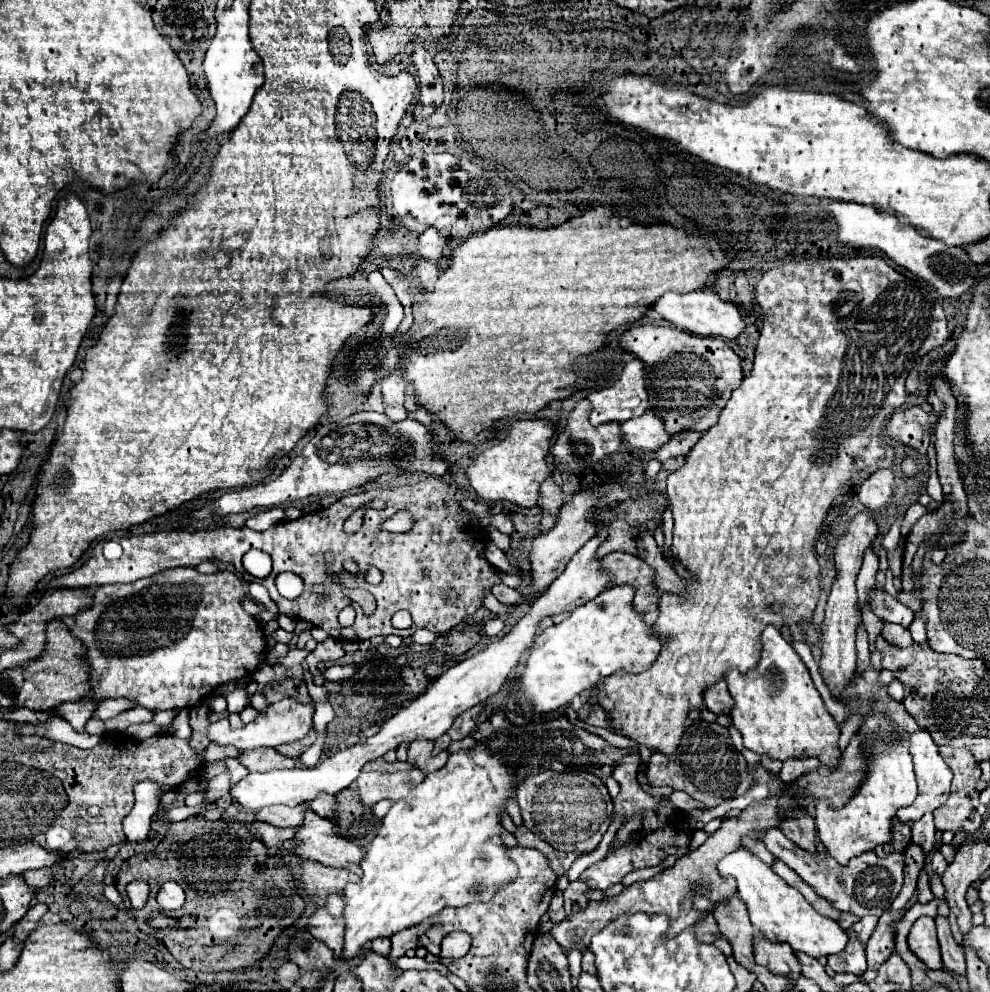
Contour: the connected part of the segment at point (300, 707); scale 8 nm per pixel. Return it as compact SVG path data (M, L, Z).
M282 699L278 703L268 703L266 709L260 711L258 717L252 723L244 725L242 729L232 729L228 719L210 723L208 739L220 745L234 745L238 751L248 751L256 747L278 747L284 743L294 743L294 741L304 739L312 727L312 717L314 717L312 703L298 703L296 699Z

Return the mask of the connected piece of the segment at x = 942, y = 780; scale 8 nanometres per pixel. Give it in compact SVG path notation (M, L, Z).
M918 731L918 733L910 735L910 755L914 759L914 773L916 773L916 781L918 781L918 797L916 797L912 807L898 811L896 817L902 823L918 821L918 819L922 819L924 813L932 813L934 809L942 807L942 803L946 803L946 799L950 795L950 781L952 781L952 771L944 763L944 759L940 757L938 745L932 741L928 731Z

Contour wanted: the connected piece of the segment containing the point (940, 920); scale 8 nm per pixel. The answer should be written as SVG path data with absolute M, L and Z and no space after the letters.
M936 917L936 925L938 925L938 941L940 941L940 951L942 951L942 961L944 967L952 973L958 975L966 975L966 961L964 961L964 951L962 947L954 941L952 933L950 933L950 925L944 917Z

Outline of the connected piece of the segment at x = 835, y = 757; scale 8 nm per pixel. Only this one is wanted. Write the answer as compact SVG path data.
M776 627L764 629L762 643L762 657L750 673L742 675L738 669L726 673L728 691L736 701L730 717L734 727L742 733L744 747L778 761L800 759L802 755L816 757L830 767L830 771L836 771L842 757L838 749L840 727L826 711L804 661Z

